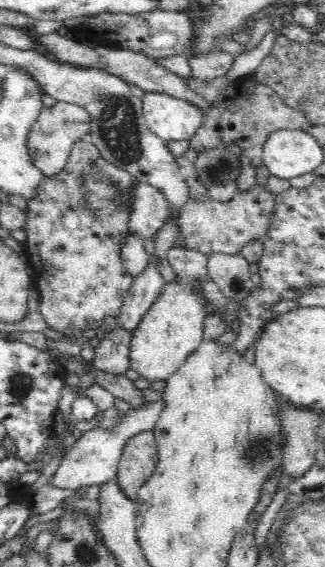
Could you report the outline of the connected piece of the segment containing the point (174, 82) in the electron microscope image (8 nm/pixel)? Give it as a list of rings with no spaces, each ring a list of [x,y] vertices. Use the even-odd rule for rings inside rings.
[[[57,32],[47,34],[34,34],[32,36],[35,43],[35,50],[46,55],[51,55],[55,62],[63,65],[71,65],[77,68],[94,69],[95,71],[104,71],[109,75],[113,75],[122,79],[125,83],[139,87],[144,92],[162,93],[173,97],[185,98],[189,101],[199,104],[205,111],[210,107],[210,104],[196,95],[188,86],[187,82],[177,74],[167,70],[163,65],[157,63],[157,60],[150,60],[141,53],[133,53],[132,51],[119,48],[105,48],[105,46],[91,47],[79,42],[74,38],[68,39],[59,35]]]

